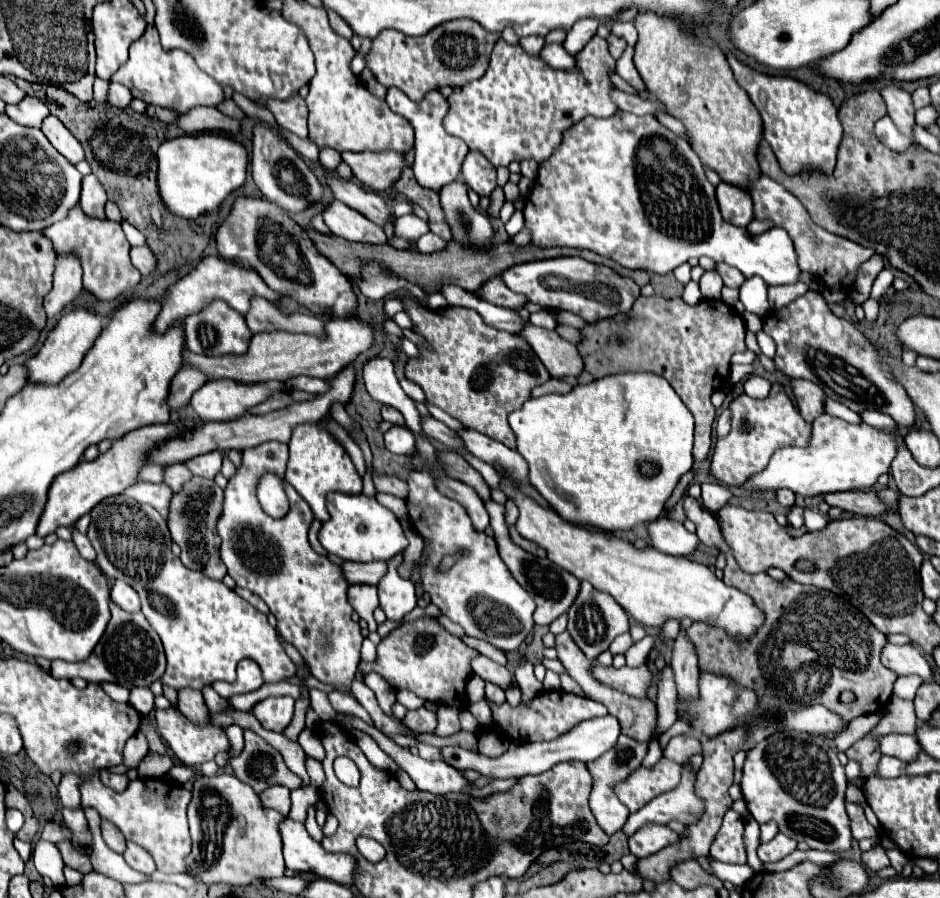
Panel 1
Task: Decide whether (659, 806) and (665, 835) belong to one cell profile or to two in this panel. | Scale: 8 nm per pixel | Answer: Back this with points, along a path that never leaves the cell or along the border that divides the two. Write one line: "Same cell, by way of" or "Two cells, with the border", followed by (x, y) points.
Two cells, with the border (629, 838), (632, 835), (634, 835), (636, 831), (639, 831), (641, 828), (644, 828), (644, 825), (660, 824), (669, 826)

